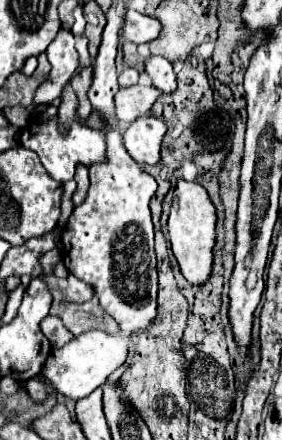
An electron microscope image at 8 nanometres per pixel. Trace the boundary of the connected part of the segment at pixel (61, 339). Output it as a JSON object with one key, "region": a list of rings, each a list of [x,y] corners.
{"region":[[[49,315],[47,319],[43,319],[41,331],[51,341],[53,347],[63,347],[65,343],[69,343],[73,339],[73,335],[63,327],[63,323],[61,323],[59,317],[51,317]]]}

